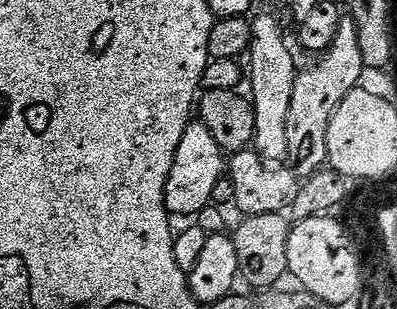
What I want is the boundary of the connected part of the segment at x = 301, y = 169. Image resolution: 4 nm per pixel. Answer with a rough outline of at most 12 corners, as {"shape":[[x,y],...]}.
{"shape":[[354,19],[319,63],[289,105],[288,158],[303,179],[326,164],[335,107],[362,84]]}

